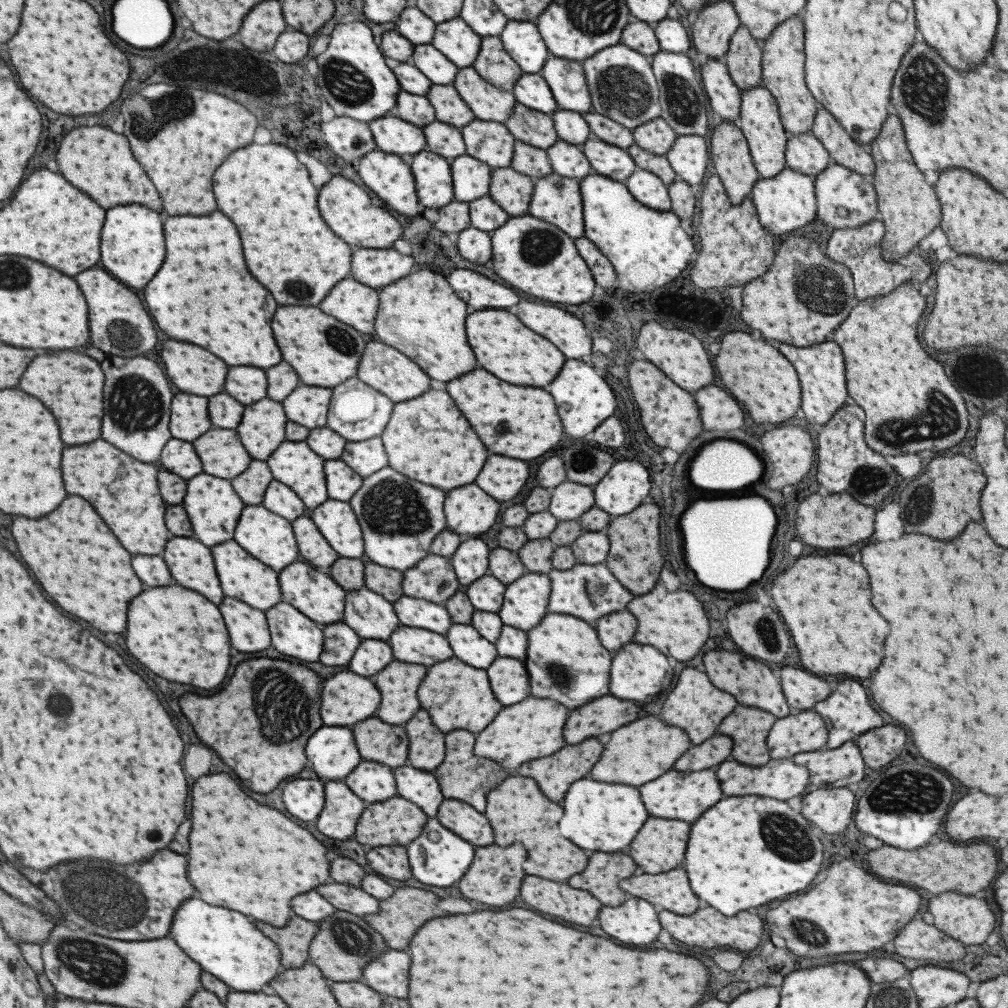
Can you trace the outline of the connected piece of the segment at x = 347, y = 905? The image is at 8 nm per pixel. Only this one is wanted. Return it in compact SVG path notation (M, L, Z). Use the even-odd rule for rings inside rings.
M321 884L313 888L337 911L348 912L358 917L375 914L379 910L379 902L370 894L361 892L359 888L345 884Z

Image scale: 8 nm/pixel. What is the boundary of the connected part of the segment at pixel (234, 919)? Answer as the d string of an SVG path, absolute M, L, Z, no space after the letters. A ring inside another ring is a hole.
M187 898L187 902L183 902L172 914L169 936L201 966L201 970L213 974L231 990L259 992L279 970L279 950L257 928L243 914L209 906L197 898Z

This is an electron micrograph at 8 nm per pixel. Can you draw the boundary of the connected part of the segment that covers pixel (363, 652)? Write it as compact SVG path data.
M363 640L357 646L347 668L359 676L371 676L371 674L377 674L381 668L385 668L385 664L389 664L391 660L393 660L391 648L385 642Z

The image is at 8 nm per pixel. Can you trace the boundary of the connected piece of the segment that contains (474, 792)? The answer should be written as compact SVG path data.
M451 730L451 732L447 732L445 734L445 758L433 770L433 774L437 778L437 784L441 788L440 791L444 799L461 800L461 802L467 802L469 806L473 806L475 810L483 812L483 808L485 808L485 794L491 788L495 788L509 774L501 766L491 762L491 760L475 758L473 752L471 752L473 738L475 736L471 732L467 732L467 730Z

